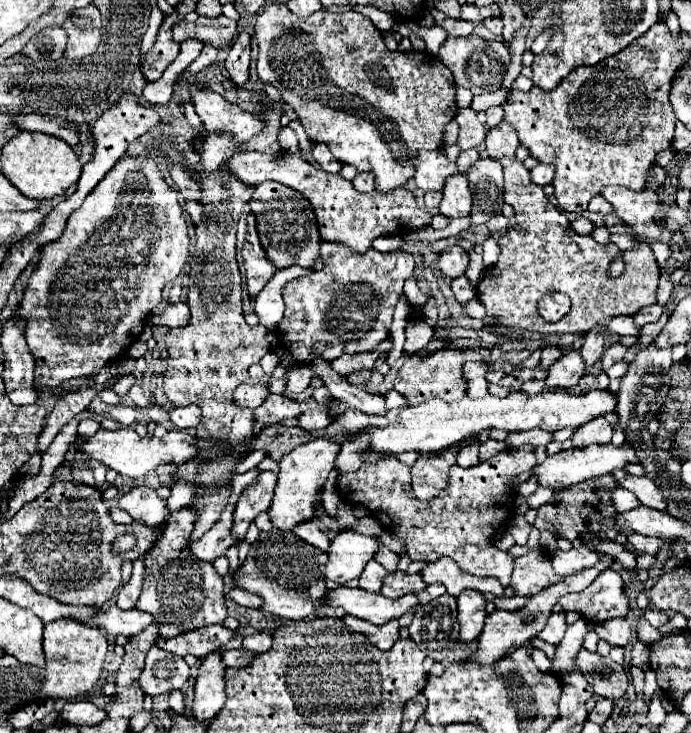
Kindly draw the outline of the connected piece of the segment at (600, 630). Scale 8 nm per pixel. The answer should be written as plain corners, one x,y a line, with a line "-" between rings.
617,617
617,619
609,619
603,623
593,625
593,629
597,631
599,639
605,639
609,645
629,645
633,639
633,631
631,625
625,617

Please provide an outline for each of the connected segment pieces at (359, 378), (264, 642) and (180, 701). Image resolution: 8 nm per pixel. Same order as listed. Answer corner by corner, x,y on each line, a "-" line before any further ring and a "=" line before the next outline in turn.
361,369
361,371
355,371
355,373
347,375
345,381
349,385
359,387
359,389
367,389
369,387
369,381
371,381
371,375
373,375
373,369
=
255,633
243,639
243,649
253,651
253,653
263,653
271,649
271,635
267,633
=
181,691
169,693
169,707
171,707
175,713
179,713
179,715
187,715
185,699
183,699
183,693
181,693

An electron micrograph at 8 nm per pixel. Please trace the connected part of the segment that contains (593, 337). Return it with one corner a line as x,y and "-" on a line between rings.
595,325
589,333
585,333
585,343
581,347
581,355
585,357
585,365
591,367
601,359
603,353
603,335
601,335
601,325

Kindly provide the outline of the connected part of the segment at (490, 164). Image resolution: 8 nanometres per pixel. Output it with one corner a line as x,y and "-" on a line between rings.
479,159
467,171
469,189
473,195
473,225
487,223
503,207
503,169
497,159

